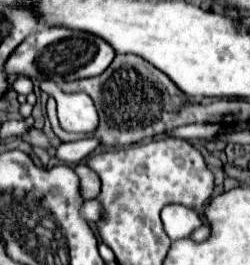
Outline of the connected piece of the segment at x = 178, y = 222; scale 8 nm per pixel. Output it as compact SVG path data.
M166 205L162 209L162 223L172 241L186 239L198 225L202 225L202 219L198 213L184 205Z

